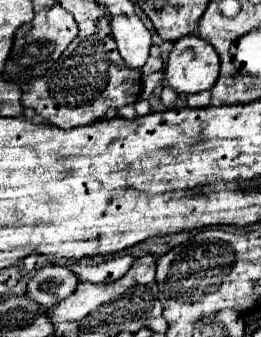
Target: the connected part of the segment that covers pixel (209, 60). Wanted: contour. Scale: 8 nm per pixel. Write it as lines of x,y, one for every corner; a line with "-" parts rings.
186,35
174,43
164,67
164,85
176,93
200,93
212,89
218,79
220,59
210,43

